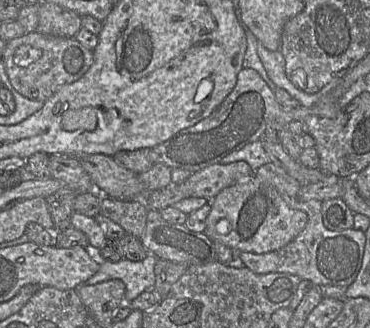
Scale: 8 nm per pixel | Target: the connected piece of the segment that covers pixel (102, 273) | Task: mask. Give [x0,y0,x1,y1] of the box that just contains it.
[82,254,159,303]

